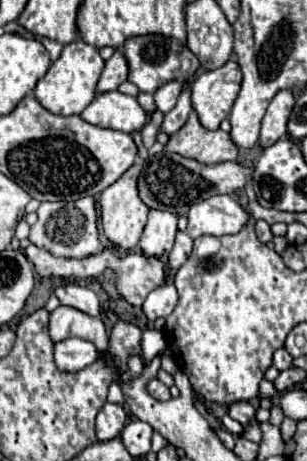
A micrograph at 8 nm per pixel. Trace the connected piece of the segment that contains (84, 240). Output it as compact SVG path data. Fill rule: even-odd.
M82 197L78 201L40 203L38 221L30 227L28 239L58 257L86 257L88 253L100 251L98 227L96 227L96 201L94 197Z

